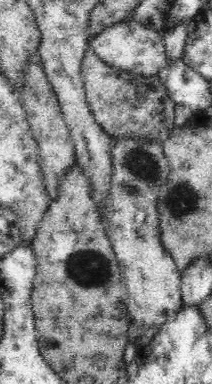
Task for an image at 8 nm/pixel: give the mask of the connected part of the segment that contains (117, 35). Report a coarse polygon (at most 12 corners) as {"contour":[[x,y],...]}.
{"contour":[[133,20],[89,41],[102,62],[145,76],[169,63],[165,34]]}

